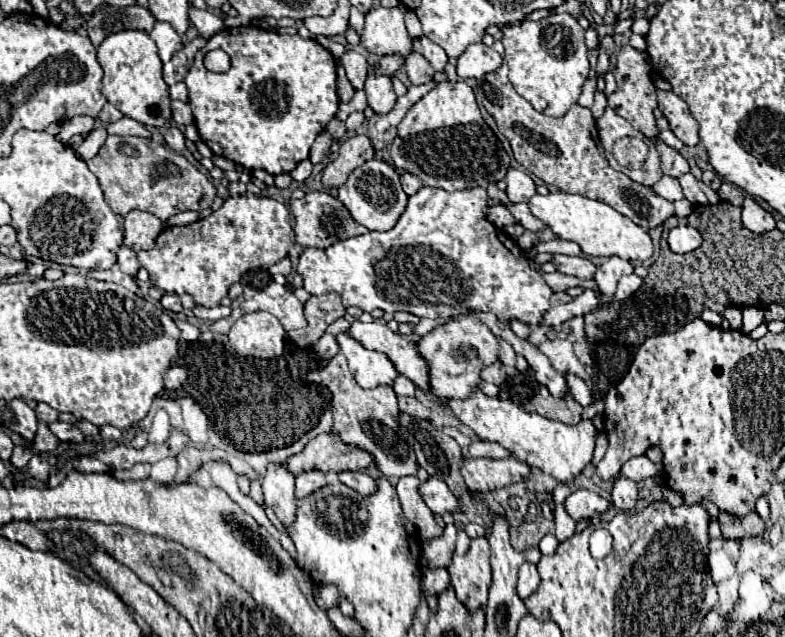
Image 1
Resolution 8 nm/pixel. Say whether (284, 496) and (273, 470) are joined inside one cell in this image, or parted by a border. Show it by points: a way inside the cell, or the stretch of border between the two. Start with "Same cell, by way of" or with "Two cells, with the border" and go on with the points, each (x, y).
Same cell, by way of (280, 482)

